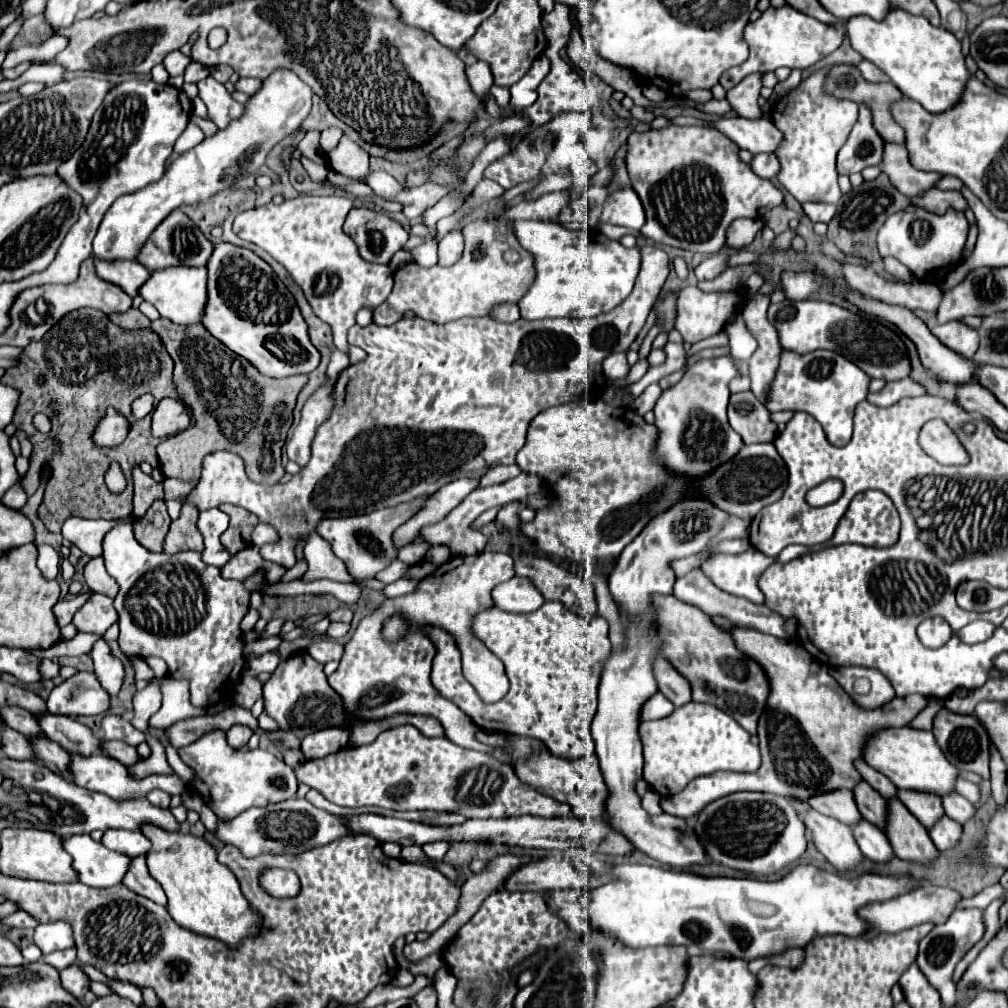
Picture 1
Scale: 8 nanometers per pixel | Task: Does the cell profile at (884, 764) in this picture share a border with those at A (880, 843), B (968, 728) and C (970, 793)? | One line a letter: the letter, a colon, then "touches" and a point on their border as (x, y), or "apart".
A: apart
B: touches (944, 754)
C: touches (957, 781)

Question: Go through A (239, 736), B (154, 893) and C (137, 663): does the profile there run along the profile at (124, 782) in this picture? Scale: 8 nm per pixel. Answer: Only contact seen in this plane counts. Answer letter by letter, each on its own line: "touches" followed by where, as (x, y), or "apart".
A: apart
B: apart
C: apart

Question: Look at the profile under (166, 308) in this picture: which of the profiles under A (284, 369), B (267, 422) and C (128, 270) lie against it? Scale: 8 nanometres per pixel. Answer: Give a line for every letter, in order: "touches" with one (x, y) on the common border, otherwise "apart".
A: touches (207, 294)
B: touches (178, 324)
C: touches (145, 283)

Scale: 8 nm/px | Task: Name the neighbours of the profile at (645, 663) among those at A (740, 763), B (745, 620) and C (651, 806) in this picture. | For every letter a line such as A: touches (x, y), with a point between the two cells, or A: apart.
A: touches (642, 749)
B: touches (673, 585)
C: touches (647, 811)

